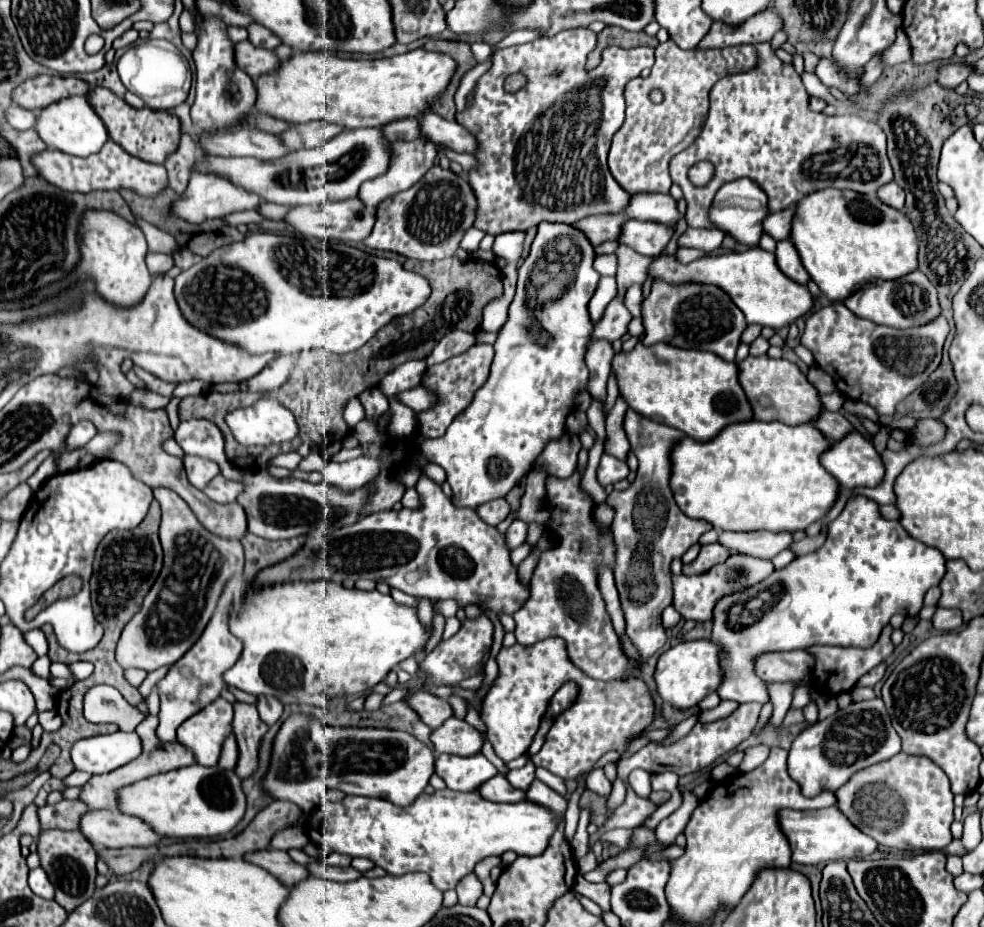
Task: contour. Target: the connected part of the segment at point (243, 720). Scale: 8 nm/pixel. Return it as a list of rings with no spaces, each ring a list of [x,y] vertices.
[[[235,703],[233,733],[239,743],[239,761],[235,773],[239,779],[249,779],[259,765],[259,745],[267,733],[267,725],[259,719],[257,707],[247,703]]]

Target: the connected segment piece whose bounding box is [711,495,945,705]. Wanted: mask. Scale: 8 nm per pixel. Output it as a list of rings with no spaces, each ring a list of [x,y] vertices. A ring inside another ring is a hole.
[[[851,495],[841,515],[829,525],[827,541],[821,549],[795,557],[781,571],[775,569],[765,581],[759,581],[743,591],[735,591],[717,599],[713,607],[713,631],[711,641],[721,649],[723,681],[717,687],[721,699],[733,699],[737,703],[769,703],[767,681],[755,673],[755,659],[763,653],[809,649],[815,645],[839,645],[839,647],[871,647],[881,629],[889,625],[895,613],[919,615],[925,593],[939,585],[945,575],[945,557],[913,539],[899,521],[889,521],[881,515],[879,505],[867,497]]]

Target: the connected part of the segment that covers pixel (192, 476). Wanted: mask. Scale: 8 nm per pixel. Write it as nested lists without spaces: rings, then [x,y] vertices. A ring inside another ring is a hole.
[[[185,455],[183,463],[185,463],[185,471],[187,471],[189,483],[195,485],[197,489],[205,489],[209,485],[209,481],[219,475],[219,467],[209,459]]]

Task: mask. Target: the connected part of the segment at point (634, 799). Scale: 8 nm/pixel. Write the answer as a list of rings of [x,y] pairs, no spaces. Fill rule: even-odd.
[[[627,785],[627,797],[623,801],[623,805],[619,805],[615,809],[615,813],[609,817],[607,825],[599,828],[595,835],[590,835],[590,849],[601,835],[608,832],[609,829],[615,827],[637,827],[643,823],[645,817],[649,817],[655,811],[655,807],[649,803],[649,799],[641,799],[637,797],[631,787]]]

